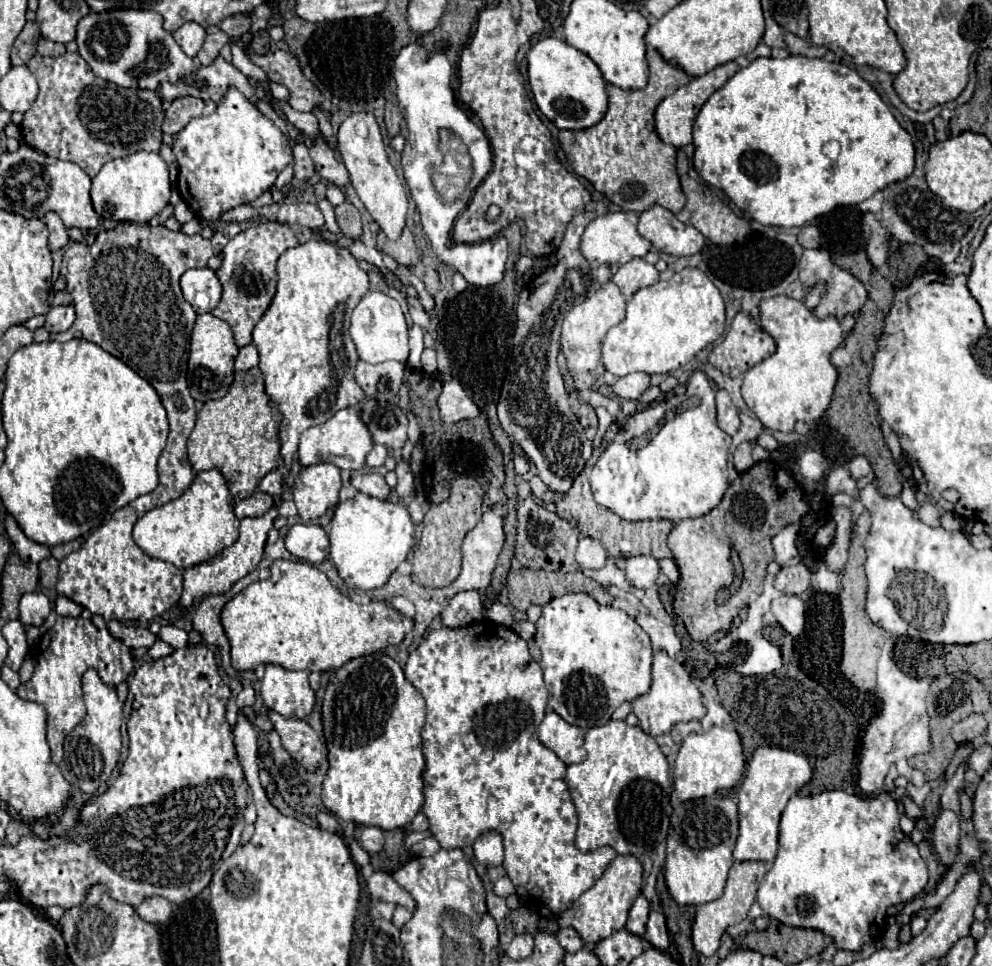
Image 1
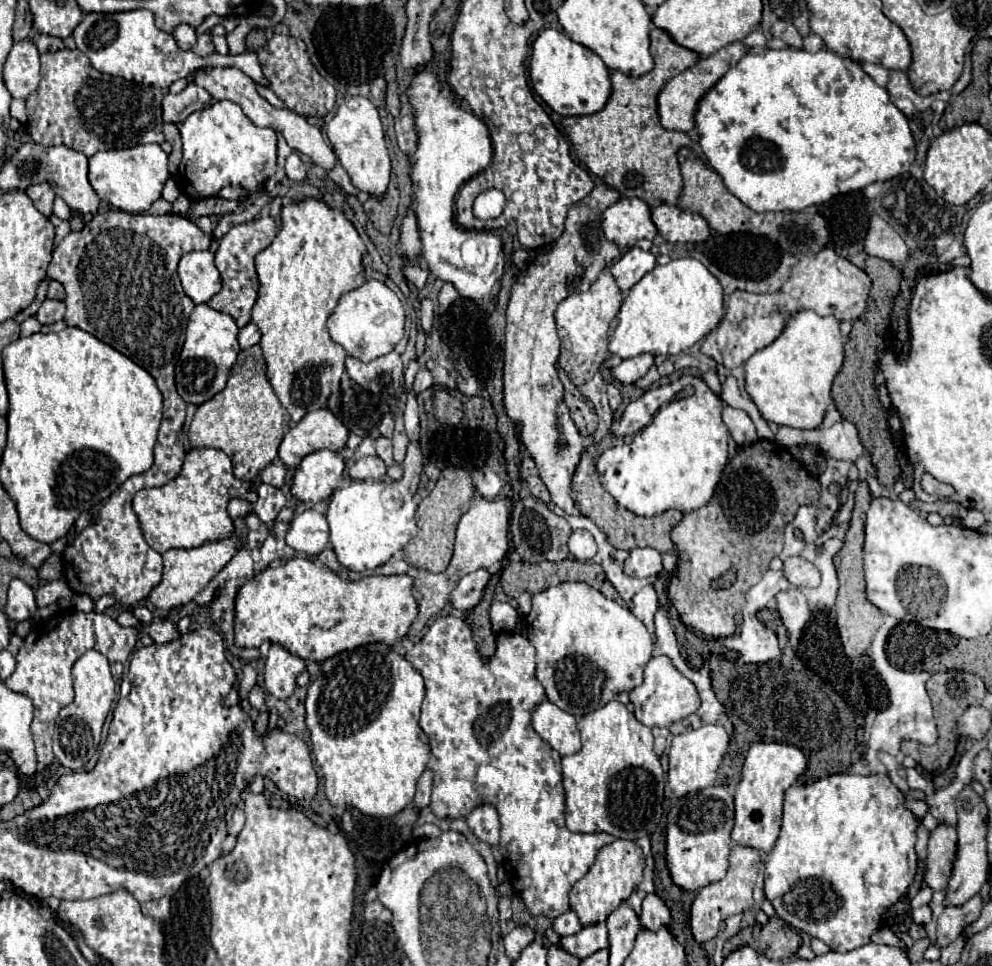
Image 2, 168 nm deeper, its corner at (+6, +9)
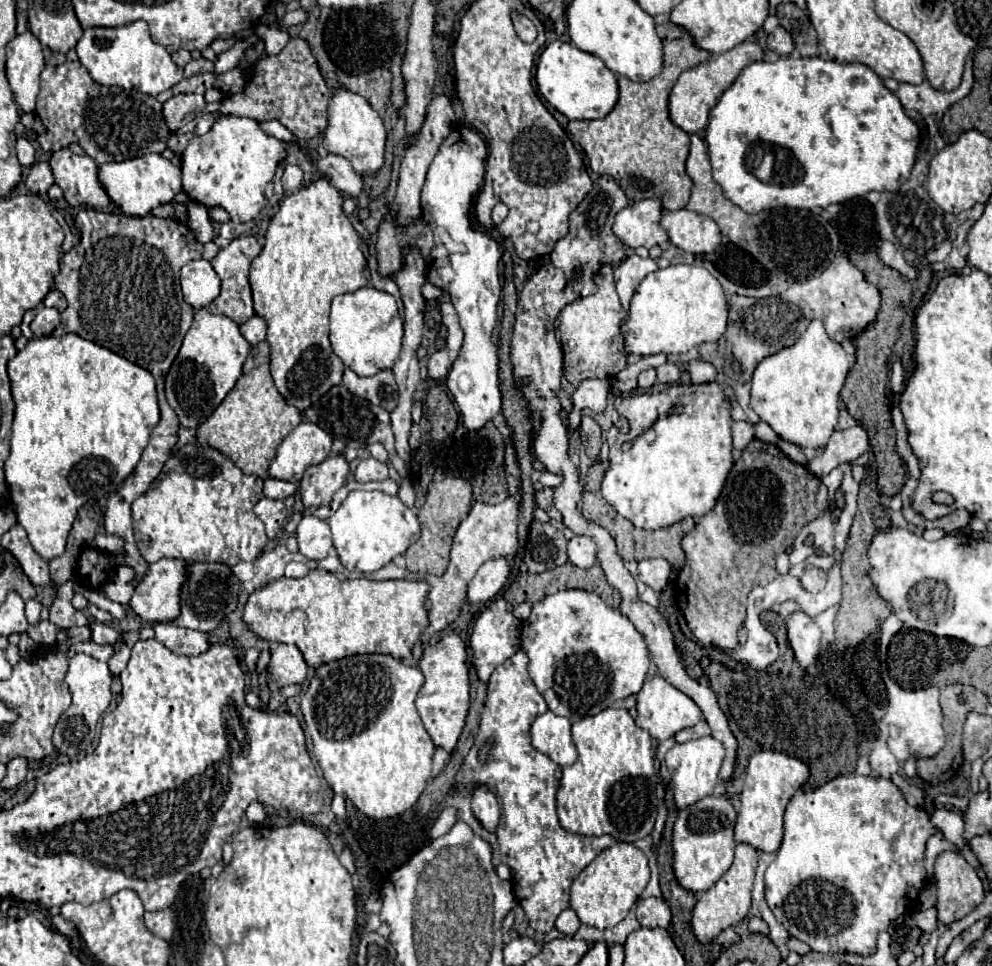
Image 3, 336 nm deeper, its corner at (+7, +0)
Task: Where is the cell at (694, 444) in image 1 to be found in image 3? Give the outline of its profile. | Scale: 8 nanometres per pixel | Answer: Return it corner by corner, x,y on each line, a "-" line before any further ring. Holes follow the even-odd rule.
711,382
711,384
673,384
671,388
667,388
665,392
659,392
659,394
639,394
639,396
629,396
625,398
621,404
619,404
619,414
625,416
629,420
629,434
627,436
609,436
607,442
609,442
609,470
605,472
603,476
603,484
601,484
601,494
603,498
627,520
631,520
637,528
651,528
651,530
657,530
657,528
667,528
675,522
681,522
683,518
687,516
705,516
705,512
709,512
713,508
713,504
717,502
717,496
721,494
721,488
727,480
727,474
733,466
733,456
731,456
731,412
729,412
729,406
725,402
725,396
723,396
723,390
719,384

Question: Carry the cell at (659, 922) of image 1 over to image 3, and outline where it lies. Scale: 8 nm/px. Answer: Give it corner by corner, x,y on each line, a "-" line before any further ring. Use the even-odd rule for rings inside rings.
645,898
639,900
637,906
637,920
645,928
669,928
671,924
671,910
663,898

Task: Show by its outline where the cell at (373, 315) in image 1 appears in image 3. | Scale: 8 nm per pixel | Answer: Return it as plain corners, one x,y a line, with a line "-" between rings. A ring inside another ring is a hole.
369,286
357,292
337,296
331,302
329,340
333,352
343,360
345,366
353,368
353,372
357,372
359,376
373,376
385,368
391,368
399,358
403,340
403,322
399,318
395,298

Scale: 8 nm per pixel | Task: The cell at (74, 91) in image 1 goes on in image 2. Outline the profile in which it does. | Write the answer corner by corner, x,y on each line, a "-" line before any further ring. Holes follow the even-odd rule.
62,49
56,53
40,55
40,73
42,81
38,85
38,95
30,95
26,99
28,111
28,131
32,139
44,147
50,145
66,145
78,151
84,151
92,157
98,151
110,151
114,145
116,149
128,149
138,143
162,143
162,91
158,87
140,85
126,79
116,79
112,85
112,77
92,69
86,55
78,49

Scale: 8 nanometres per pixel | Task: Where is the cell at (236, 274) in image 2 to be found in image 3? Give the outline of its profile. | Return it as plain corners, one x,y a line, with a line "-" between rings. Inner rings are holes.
239,236
227,248
219,250
219,254
211,260
213,270
221,278
221,294
209,304
211,314
223,314
237,324
245,324
255,314
253,300
251,300
251,288
249,288
247,278
249,278
249,264
261,250
263,250
263,246
257,242
255,236

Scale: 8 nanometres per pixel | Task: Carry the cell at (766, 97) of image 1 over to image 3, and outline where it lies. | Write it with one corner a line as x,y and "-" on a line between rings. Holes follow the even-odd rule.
781,56
777,62
753,62
741,70
735,82
723,92
715,108
709,112
709,124
705,128
705,144
713,168
715,182
723,188
727,200
737,204
747,214
759,214
771,208
799,208
799,210
813,210
813,208
827,208
829,204
839,204
851,198
865,196
871,190
877,192
897,192
901,184
909,180
911,168
915,164
915,154
919,146
919,130
911,118
905,116
901,102
897,96
883,86
883,80
863,64
839,64
833,60
821,58
791,58

